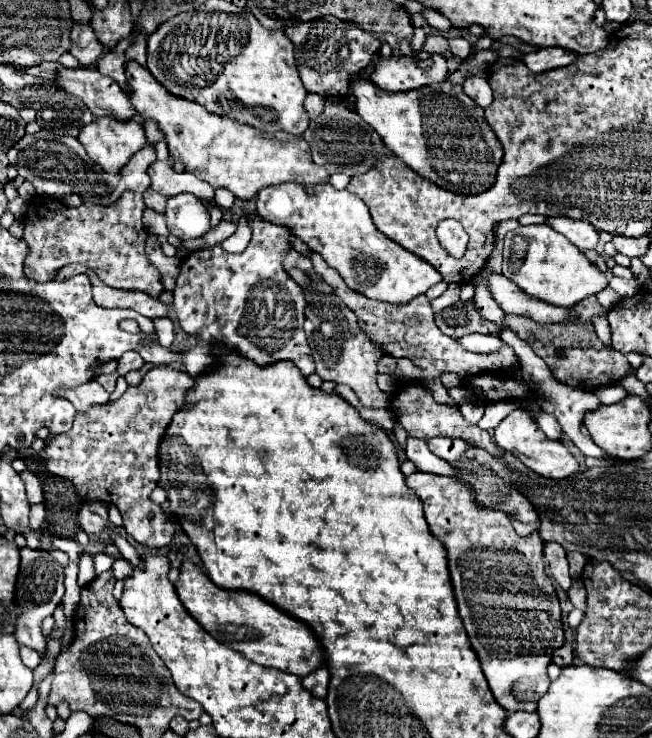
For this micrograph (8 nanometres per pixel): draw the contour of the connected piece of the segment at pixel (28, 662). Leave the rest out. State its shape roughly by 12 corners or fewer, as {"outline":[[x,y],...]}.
{"outline":[[20,647],[20,659],[26,667],[36,669],[42,657],[30,647]]}

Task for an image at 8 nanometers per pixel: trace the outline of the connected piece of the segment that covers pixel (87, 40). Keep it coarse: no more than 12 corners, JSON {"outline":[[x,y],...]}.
{"outline":[[74,23],[70,53],[84,67],[96,63],[104,45],[90,25]]}

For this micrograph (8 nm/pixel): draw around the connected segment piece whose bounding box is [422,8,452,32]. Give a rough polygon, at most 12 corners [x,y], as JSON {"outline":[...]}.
{"outline":[[426,8],[422,15],[427,24],[440,32],[452,25],[446,17]]}

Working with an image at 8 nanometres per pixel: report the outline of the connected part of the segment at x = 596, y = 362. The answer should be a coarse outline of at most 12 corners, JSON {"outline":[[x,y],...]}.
{"outline":[[592,295],[572,307],[580,325],[540,327],[506,315],[560,383],[582,391],[620,383],[630,363],[604,345]]}

